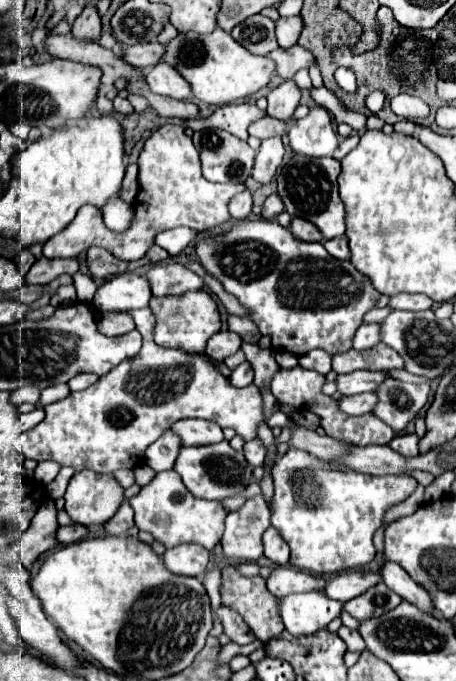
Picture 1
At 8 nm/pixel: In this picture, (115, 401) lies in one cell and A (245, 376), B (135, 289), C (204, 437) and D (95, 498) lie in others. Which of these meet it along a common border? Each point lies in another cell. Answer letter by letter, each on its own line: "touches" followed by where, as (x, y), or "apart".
A: touches (236, 386)
B: touches (137, 308)
C: touches (197, 418)
D: touches (94, 472)

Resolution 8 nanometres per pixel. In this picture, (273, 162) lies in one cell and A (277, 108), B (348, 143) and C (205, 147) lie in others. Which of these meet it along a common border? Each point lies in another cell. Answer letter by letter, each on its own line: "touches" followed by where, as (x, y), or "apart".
A: apart
B: apart
C: touches (253, 164)

